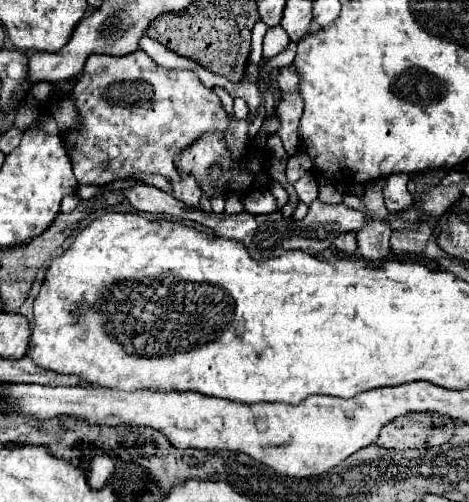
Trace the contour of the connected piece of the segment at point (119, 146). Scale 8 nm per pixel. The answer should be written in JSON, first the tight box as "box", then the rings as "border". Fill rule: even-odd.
{"box":[61,49,231,207],"border":[[[137,49],[127,57],[109,57],[109,55],[91,55],[77,77],[73,87],[75,109],[79,113],[79,127],[67,129],[61,133],[67,155],[71,157],[73,173],[79,185],[107,185],[117,179],[127,179],[139,173],[145,175],[163,175],[177,189],[181,189],[181,197],[187,205],[197,207],[201,199],[201,191],[197,189],[197,181],[193,175],[181,175],[175,157],[193,145],[207,131],[227,133],[231,125],[231,117],[225,113],[219,97],[205,87],[193,71],[167,71],[159,67],[145,51]]]}

